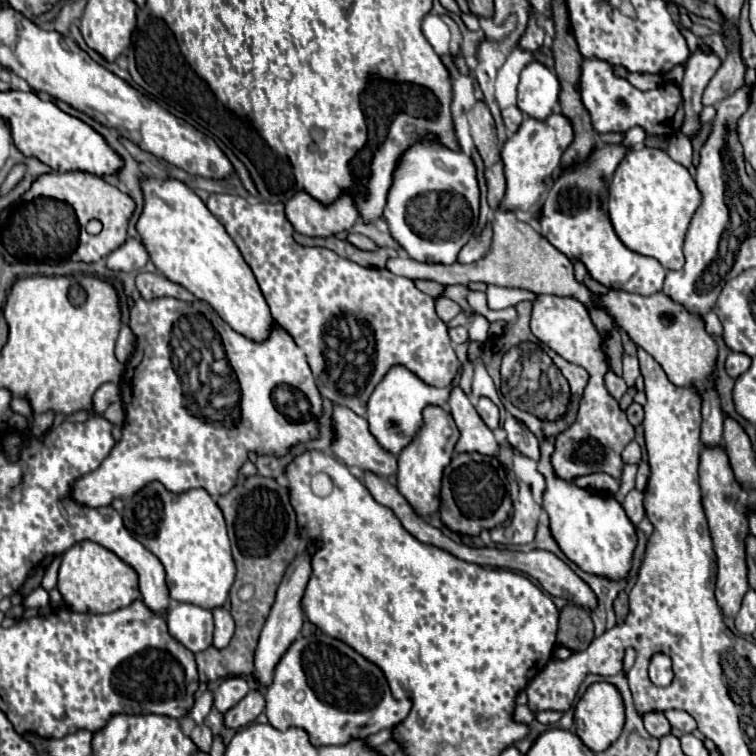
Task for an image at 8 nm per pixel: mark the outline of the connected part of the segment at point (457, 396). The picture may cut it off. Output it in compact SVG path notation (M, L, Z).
M455 387L455 391L451 393L447 407L451 409L455 425L461 431L461 437L455 445L457 453L477 451L483 455L497 455L499 443L495 441L493 431L483 423L483 419L471 405L469 397L459 387Z

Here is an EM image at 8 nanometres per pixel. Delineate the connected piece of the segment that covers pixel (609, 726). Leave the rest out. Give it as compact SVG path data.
M593 683L575 705L575 733L595 753L617 741L625 723L625 707L619 689L611 683Z

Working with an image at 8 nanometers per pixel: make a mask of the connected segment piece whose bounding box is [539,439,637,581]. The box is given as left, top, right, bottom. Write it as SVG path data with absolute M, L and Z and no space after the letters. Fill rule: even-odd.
M540 440L539 471L543 473L547 481L547 489L543 495L543 507L549 513L551 521L551 533L555 541L559 543L561 551L577 563L583 571L619 581L625 579L631 563L633 563L633 551L637 545L637 529L625 515L621 503L615 497L579 489L571 481L565 481L553 473L551 456L554 452L552 441Z

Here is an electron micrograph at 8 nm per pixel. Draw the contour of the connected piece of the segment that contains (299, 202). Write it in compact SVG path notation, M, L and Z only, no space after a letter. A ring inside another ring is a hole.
M297 191L287 203L285 213L295 231L307 237L329 237L349 231L359 217L349 191L343 191L333 203L325 205L305 191Z

